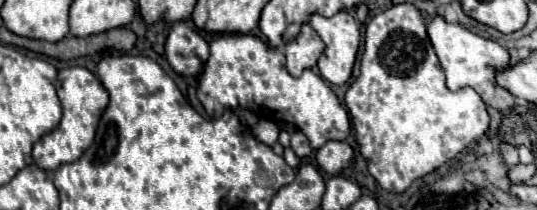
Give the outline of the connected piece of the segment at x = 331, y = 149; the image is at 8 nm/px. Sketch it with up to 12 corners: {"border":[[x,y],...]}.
{"border":[[327,141],[317,151],[317,163],[329,175],[353,161],[345,141]]}

